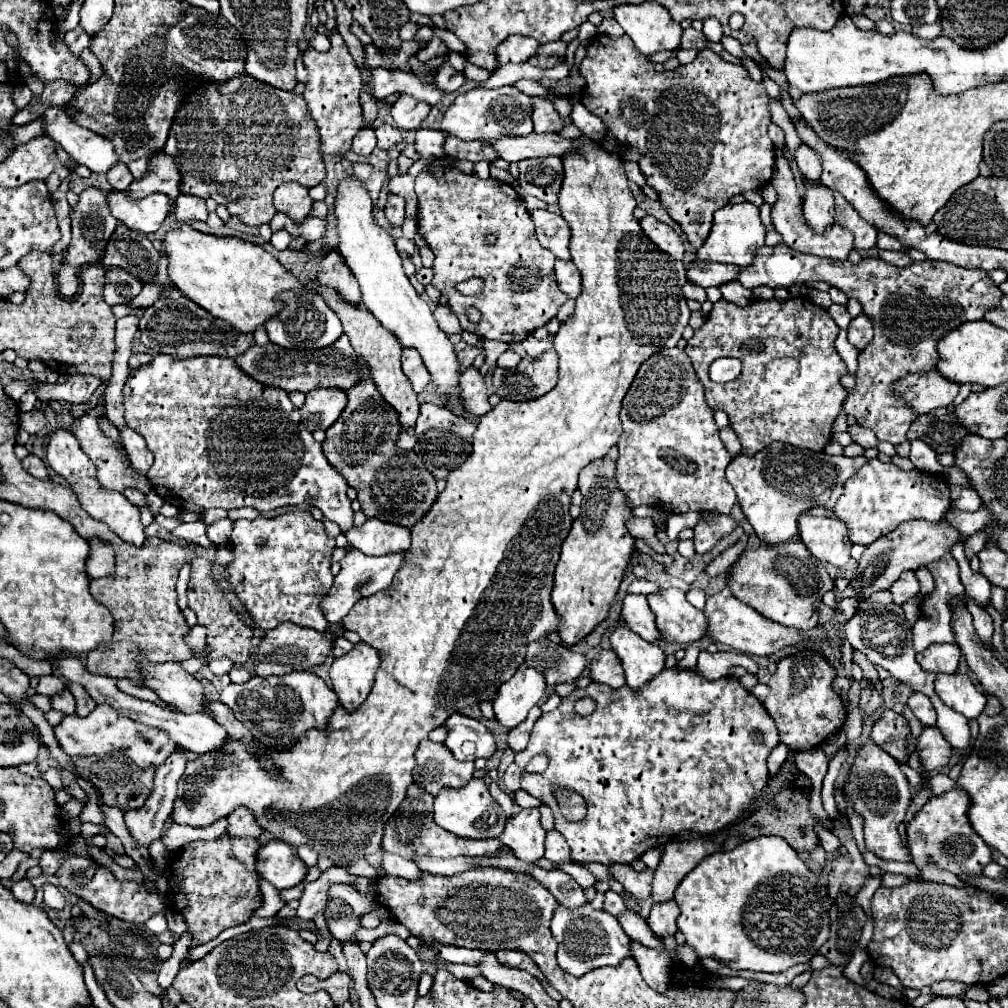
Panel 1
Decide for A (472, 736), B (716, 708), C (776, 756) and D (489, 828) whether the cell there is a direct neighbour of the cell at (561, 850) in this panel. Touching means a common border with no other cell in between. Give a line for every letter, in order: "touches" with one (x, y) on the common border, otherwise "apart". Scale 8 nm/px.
A: apart
B: touches (566, 843)
C: apart
D: apart

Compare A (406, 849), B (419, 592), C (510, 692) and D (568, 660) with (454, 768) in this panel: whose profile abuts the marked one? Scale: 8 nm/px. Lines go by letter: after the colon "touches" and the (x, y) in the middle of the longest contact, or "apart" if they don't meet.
A: touches (423, 788)
B: touches (414, 758)
C: apart
D: apart

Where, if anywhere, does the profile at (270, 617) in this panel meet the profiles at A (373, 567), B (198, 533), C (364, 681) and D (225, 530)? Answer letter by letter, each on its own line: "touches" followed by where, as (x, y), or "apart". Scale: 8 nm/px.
A: touches (320, 602)
B: apart
C: apart
D: touches (231, 533)

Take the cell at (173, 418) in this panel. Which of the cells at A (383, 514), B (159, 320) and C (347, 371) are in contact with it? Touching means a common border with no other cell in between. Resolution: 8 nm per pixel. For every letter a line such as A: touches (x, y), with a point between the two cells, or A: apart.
A: touches (332, 466)
B: touches (193, 356)
C: touches (256, 380)

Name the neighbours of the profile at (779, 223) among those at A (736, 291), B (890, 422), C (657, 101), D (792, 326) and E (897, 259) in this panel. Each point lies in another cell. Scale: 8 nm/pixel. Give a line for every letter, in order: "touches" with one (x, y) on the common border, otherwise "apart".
A: apart
B: touches (812, 254)
C: touches (773, 167)
D: apart
E: apart

